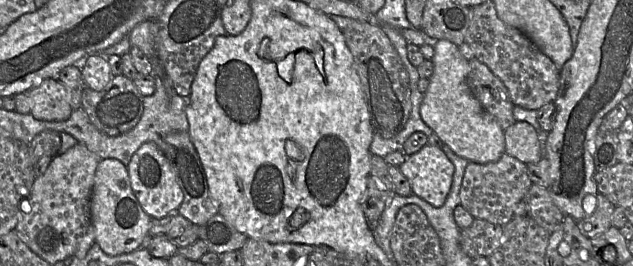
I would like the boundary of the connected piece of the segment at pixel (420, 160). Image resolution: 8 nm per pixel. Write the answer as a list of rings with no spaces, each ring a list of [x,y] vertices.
[[[426,144],[420,151],[406,156],[405,162],[398,168],[409,180],[413,194],[419,196],[434,207],[439,208],[443,206],[452,186],[455,167],[440,147]]]

